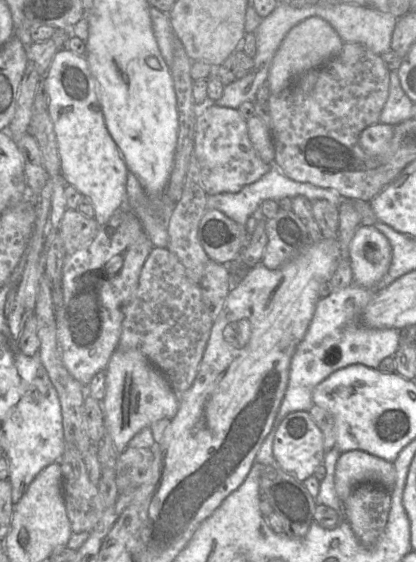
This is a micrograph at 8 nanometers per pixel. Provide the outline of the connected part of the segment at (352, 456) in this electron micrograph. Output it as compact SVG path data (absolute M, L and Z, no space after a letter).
M362 450L343 452L336 463L335 489L343 503L361 483L372 482L391 491L395 479L393 463Z

